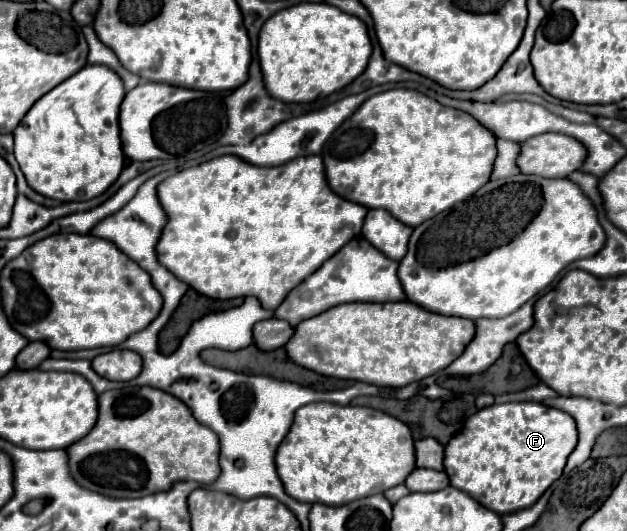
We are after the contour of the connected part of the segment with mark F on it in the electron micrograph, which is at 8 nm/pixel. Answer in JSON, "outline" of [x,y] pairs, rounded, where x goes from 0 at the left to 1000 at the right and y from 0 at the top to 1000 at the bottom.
{"outline":[[[864,759],[781,763],[746,785],[740,808],[718,827],[708,853],[708,887],[715,891],[721,917],[746,928],[766,951],[791,962],[794,970],[807,970],[848,955],[861,940],[861,932],[896,895],[903,864],[915,849],[919,831],[919,797],[900,774],[871,766]]]}

